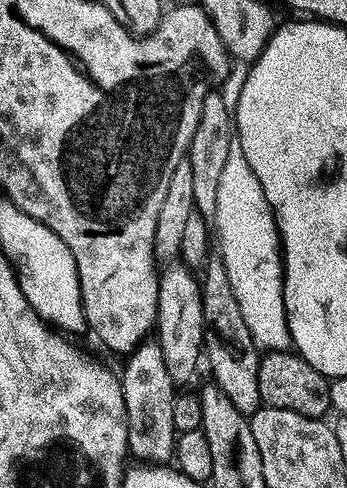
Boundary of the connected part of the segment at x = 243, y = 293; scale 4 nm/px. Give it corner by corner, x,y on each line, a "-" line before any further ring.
233,134
229,142
229,159
225,161
225,167
221,173
221,182
217,182
217,202
215,215
213,217
213,236
217,241
217,254
225,262
225,274
229,274
229,286
233,288
233,294
241,306
241,318
245,318
245,326
249,326
249,334
253,338
255,347
260,350
287,350
292,347
291,334
287,325
287,311
283,301
283,250
279,243
279,227
275,221
273,210
265,198
265,190
261,190
261,182
257,182
257,174
253,174
253,169
249,167
249,162
245,162
245,154
241,150
241,142
238,135

